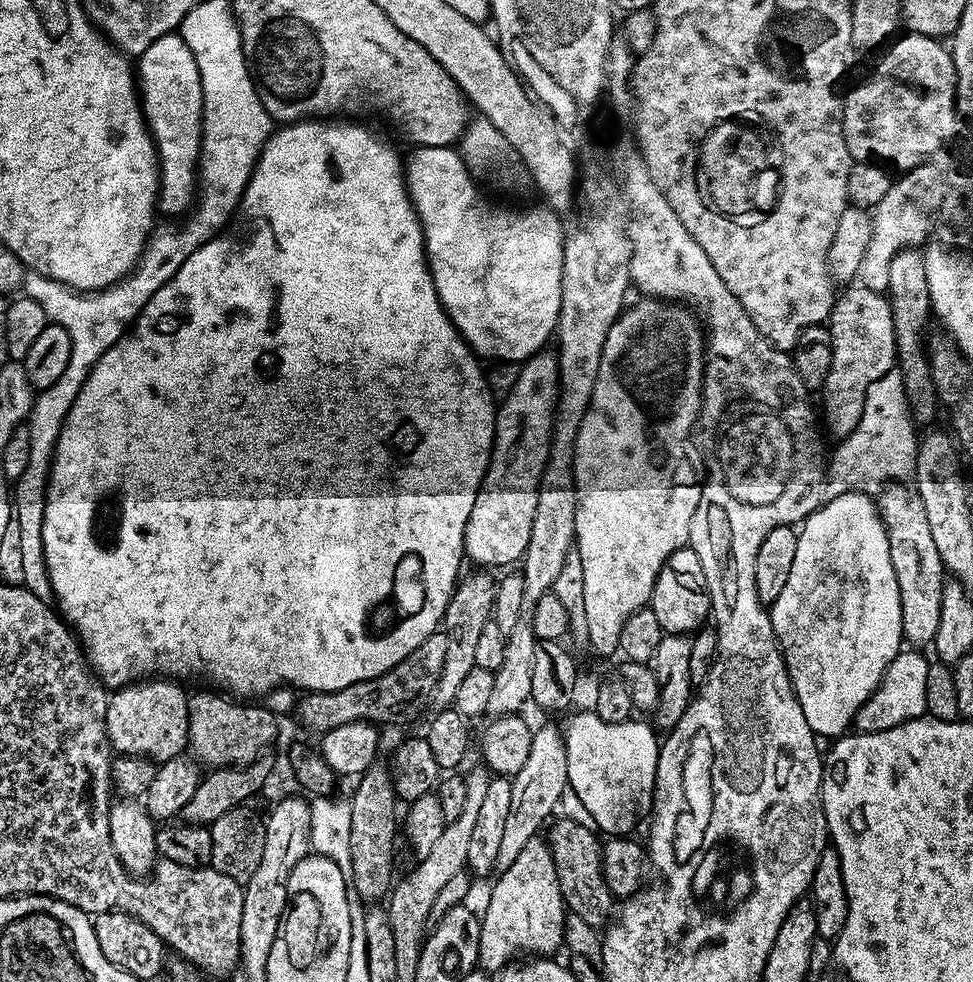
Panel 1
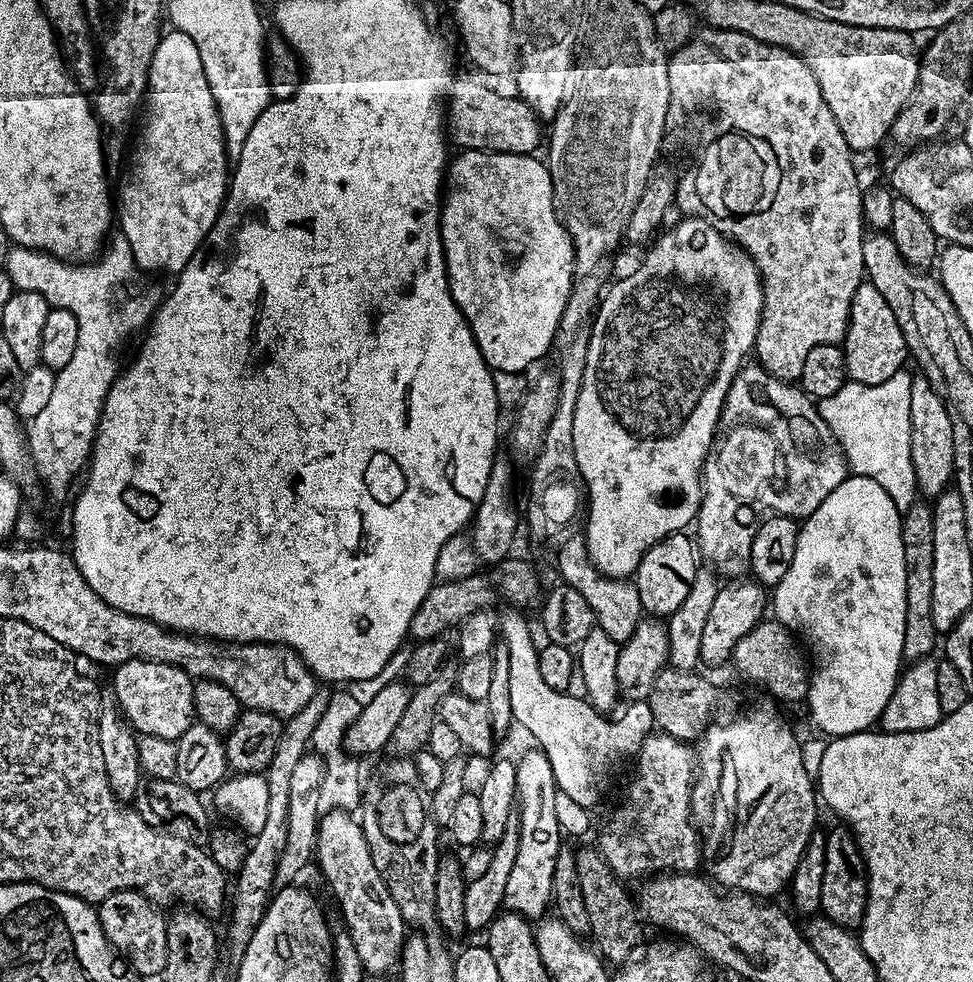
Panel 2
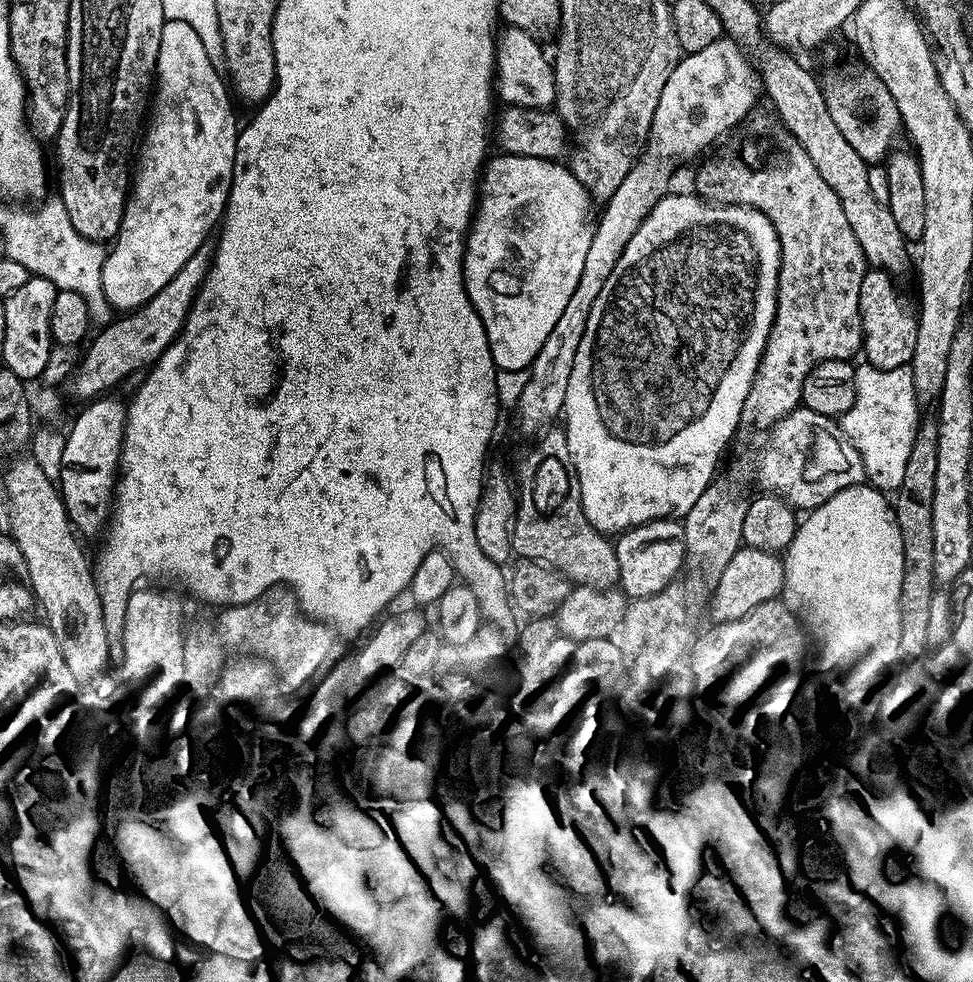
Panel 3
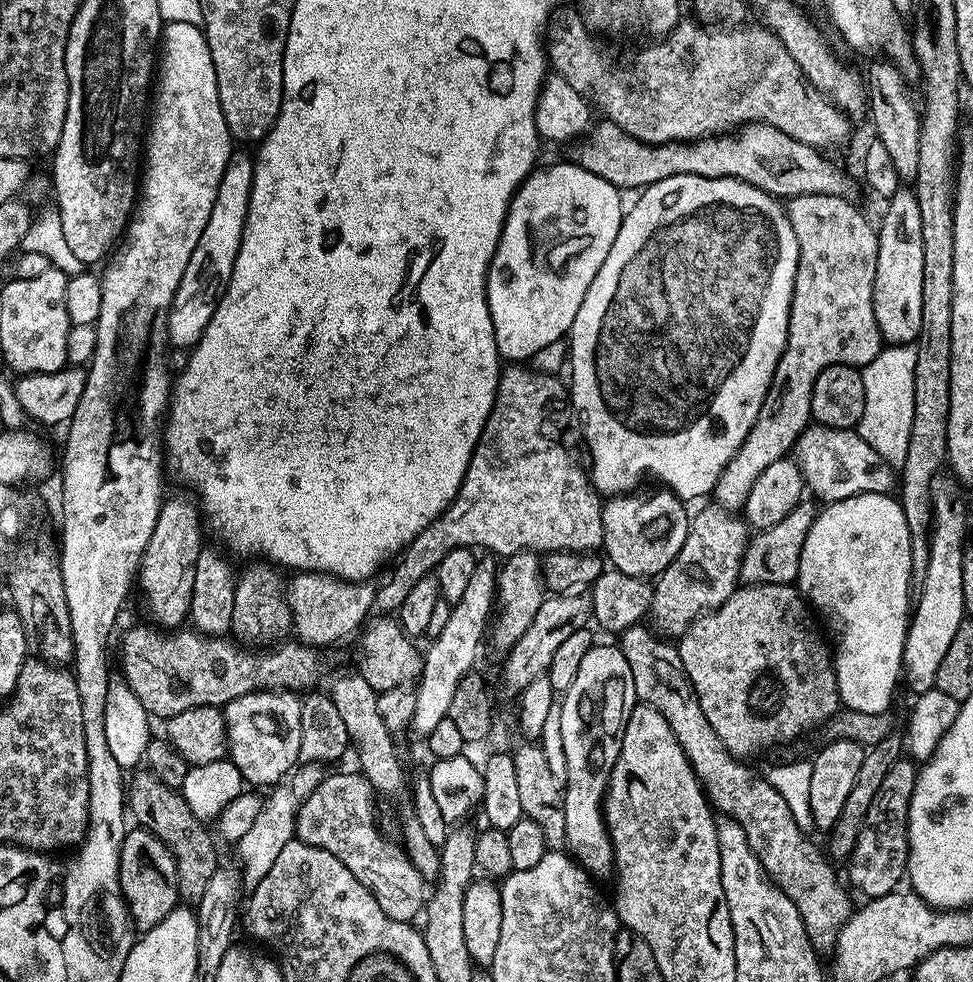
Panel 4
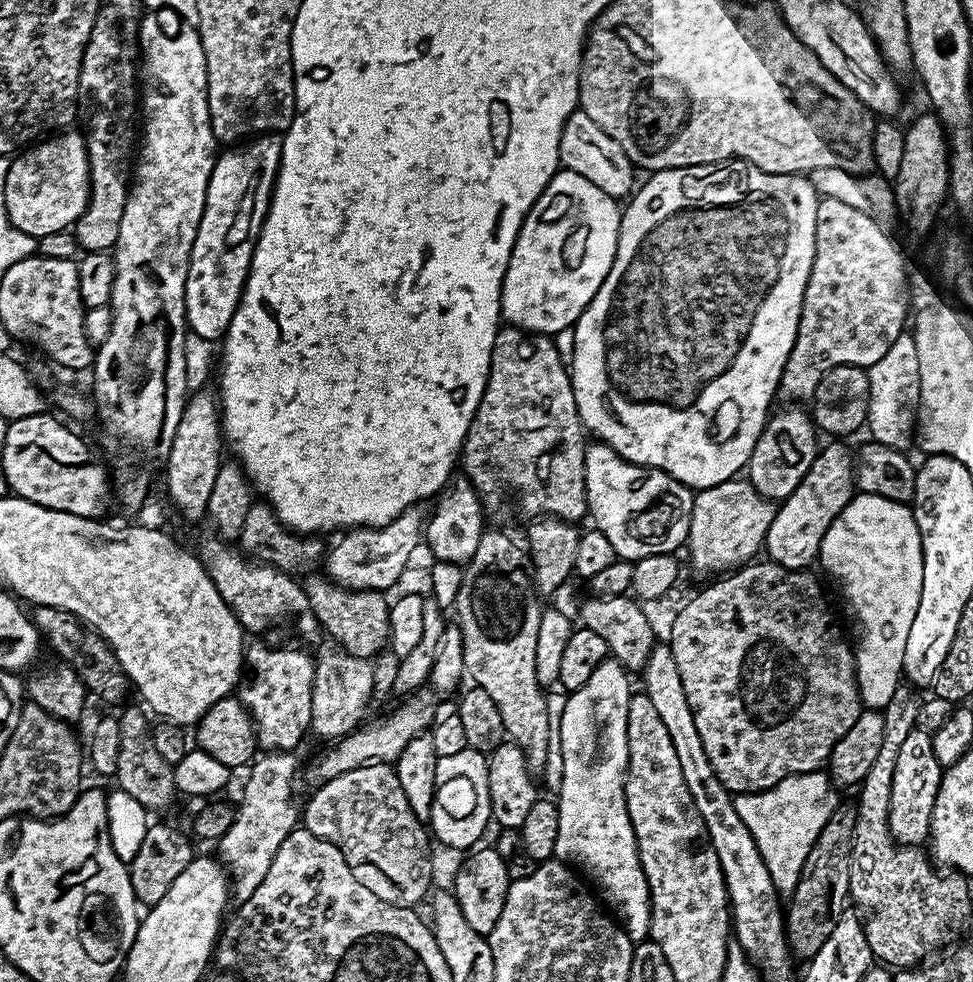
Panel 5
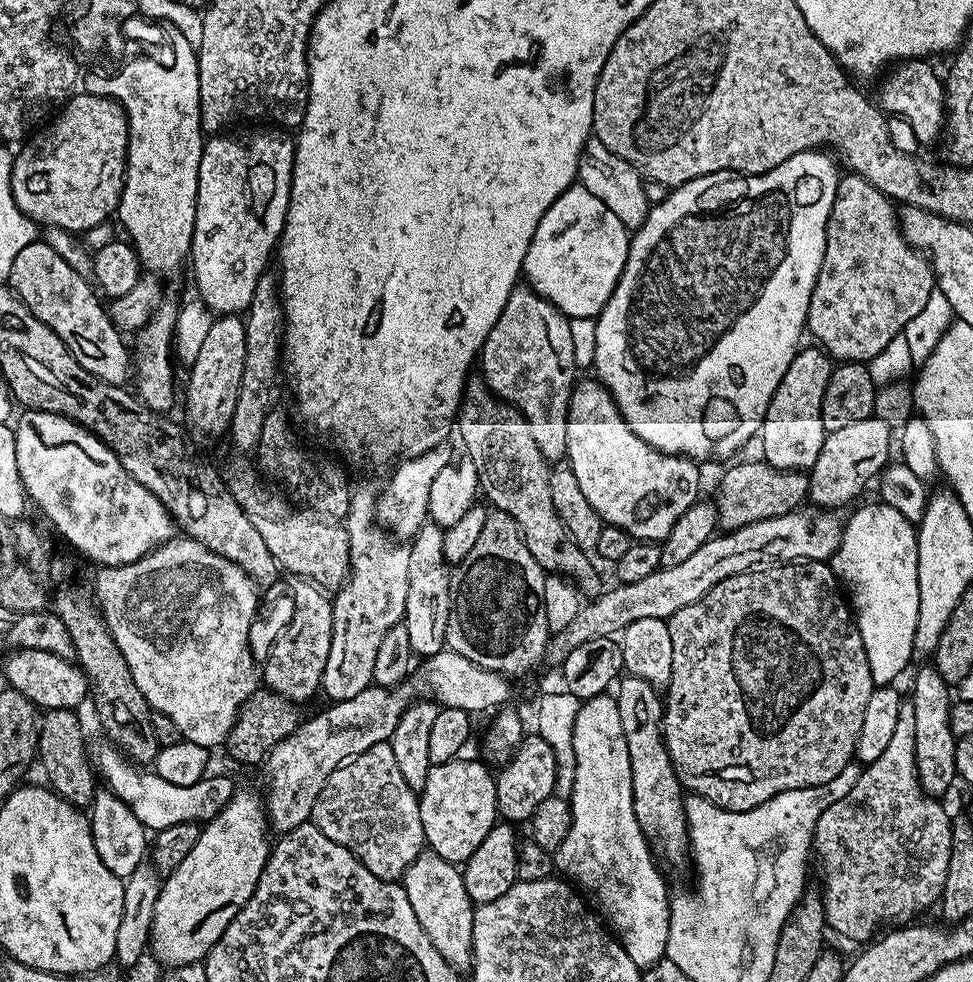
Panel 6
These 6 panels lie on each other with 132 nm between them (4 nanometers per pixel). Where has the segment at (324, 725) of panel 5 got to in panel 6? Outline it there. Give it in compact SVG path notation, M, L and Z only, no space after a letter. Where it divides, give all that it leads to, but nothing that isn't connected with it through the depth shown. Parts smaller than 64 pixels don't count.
M356 488L344 519L348 534L350 571L333 597L330 653L321 689L333 703L348 701L373 683L374 661L386 632L401 623L405 614L408 544L393 538L377 521L375 489Z

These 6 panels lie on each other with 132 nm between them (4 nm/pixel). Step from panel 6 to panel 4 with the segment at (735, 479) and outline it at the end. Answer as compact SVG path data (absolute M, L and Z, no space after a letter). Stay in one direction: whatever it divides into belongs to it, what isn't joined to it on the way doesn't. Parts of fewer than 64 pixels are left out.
M711 507L702 509L697 516L695 513L689 519L682 550L678 550L674 562L670 562L670 566L666 566L666 570L655 577L650 616L656 619L655 631L665 637L683 636L693 620L722 606L736 595L741 583L740 563L750 539L750 529L739 515L729 509Z

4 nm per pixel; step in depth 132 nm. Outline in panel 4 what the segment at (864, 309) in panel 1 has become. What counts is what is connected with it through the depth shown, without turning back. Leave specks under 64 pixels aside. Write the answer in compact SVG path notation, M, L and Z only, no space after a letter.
M902 186L886 201L888 213L878 224L878 262L874 270L874 318L885 345L915 344L922 330L922 218L918 218L918 198L911 187Z

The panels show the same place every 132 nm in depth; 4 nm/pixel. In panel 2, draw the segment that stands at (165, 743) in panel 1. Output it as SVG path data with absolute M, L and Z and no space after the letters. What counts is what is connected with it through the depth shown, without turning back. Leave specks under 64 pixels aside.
M128 660L112 676L114 703L133 732L142 736L177 741L194 722L192 677L178 666L150 660Z

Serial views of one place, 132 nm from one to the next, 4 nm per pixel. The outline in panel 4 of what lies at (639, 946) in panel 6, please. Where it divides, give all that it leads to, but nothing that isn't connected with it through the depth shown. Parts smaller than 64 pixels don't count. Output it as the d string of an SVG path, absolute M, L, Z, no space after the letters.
M596 642L593 643L590 650L586 650L586 658L582 658L578 675L574 677L574 686L570 686L570 690L563 693L558 704L560 748L564 751L564 768L568 771L564 785L566 848L572 859L593 878L611 877L614 872L612 839L608 833L608 827L604 824L604 796L608 792L608 783L612 777L614 762L618 762L618 754L622 750L626 722L637 703L634 674L630 674L630 662L626 662L626 658L615 643L600 644L600 642Z

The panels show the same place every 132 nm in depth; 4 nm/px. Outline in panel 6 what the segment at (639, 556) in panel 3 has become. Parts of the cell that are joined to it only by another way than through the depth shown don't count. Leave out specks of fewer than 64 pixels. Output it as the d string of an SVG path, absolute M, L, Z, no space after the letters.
M595 378L583 380L573 387L566 422L566 462L574 470L574 478L578 478L578 487L582 494L586 494L590 506L594 506L605 525L621 528L633 541L662 542L674 532L674 522L678 522L678 518L682 518L682 514L686 514L686 510L690 510L690 506L697 503L701 495L698 486L699 463L686 456L659 452L654 446L642 442L642 438L638 438L638 434L630 430L604 385Z

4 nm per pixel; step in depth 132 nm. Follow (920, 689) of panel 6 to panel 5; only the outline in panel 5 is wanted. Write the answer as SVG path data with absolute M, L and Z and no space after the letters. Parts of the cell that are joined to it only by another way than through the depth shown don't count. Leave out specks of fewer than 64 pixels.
M917 726L910 734L906 734L902 746L898 746L898 758L894 761L894 778L890 782L888 825L890 834L897 844L920 846L929 839L932 831L934 798L938 798L938 790L944 777L944 769L940 767L938 758L934 758L932 732L923 732L922 728Z

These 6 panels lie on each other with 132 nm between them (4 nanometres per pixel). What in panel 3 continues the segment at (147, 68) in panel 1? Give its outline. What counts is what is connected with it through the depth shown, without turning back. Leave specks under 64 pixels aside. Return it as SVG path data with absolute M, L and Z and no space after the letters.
M165 20L162 42L158 46L154 99L150 104L152 121L149 124L147 121L138 148L140 165L134 168L120 232L105 255L102 266L102 290L117 313L127 314L150 302L150 298L154 298L154 294L158 294L158 290L162 290L162 286L166 286L166 282L170 282L170 278L174 278L174 274L190 262L190 254L205 244L211 232L213 235L228 207L238 123L232 113L233 97L229 85L225 77L216 72L219 72L217 65L210 62L210 54L206 54L206 46L202 46L202 38L198 38L194 26L189 26L187 22Z

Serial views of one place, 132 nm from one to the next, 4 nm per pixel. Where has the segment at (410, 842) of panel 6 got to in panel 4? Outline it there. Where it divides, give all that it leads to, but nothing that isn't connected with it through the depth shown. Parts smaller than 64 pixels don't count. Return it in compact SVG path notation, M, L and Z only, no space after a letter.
M353 770L353 772L336 772L333 776L332 773L325 775L321 784L304 799L303 804L300 807L300 811L296 818L295 839L300 840L304 844L314 846L315 848L330 850L330 854L334 854L334 858L338 858L338 862L342 862L342 866L346 866L346 870L350 870L350 874L354 874L354 878L358 878L358 882L362 882L362 886L366 886L370 890L370 894L376 899L378 906L382 906L382 910L387 916L394 918L395 920L406 920L409 922L415 921L415 916L418 915L417 917L419 917L426 908L426 881L422 878L422 874L418 872L416 867L408 861L404 848L400 846L395 848L395 846L392 845L378 829L376 829L376 808L372 805L372 799L374 799L372 784L359 771Z

